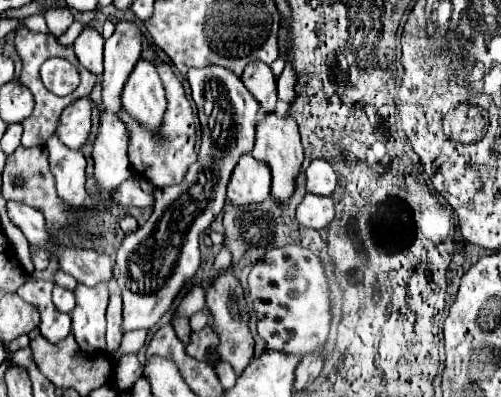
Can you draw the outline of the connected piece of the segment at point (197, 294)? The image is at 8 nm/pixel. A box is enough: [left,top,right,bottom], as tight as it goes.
[176,286,206,318]

